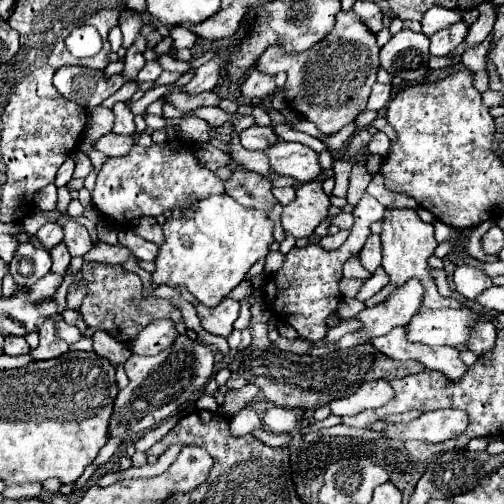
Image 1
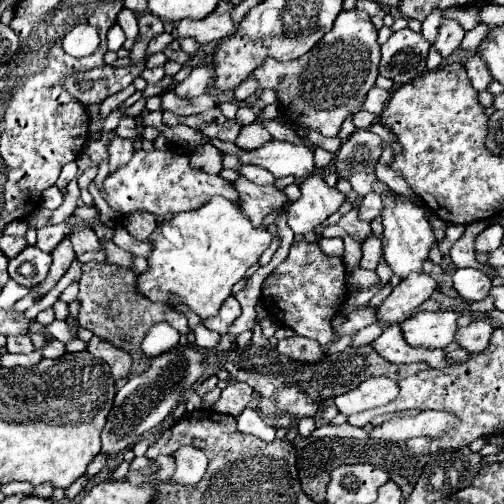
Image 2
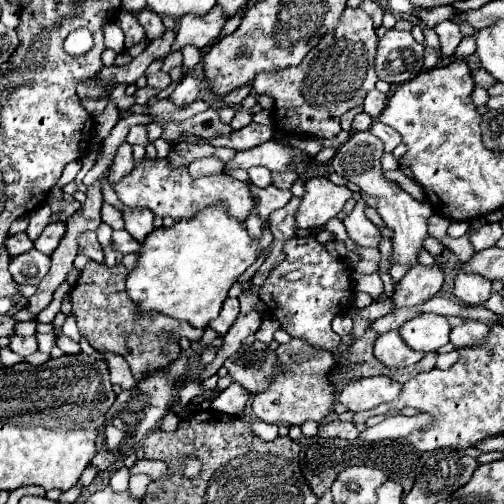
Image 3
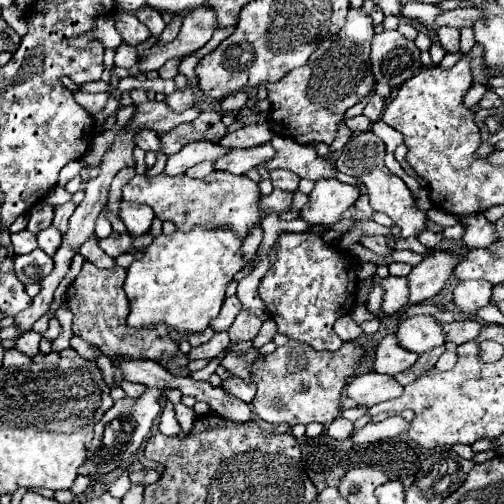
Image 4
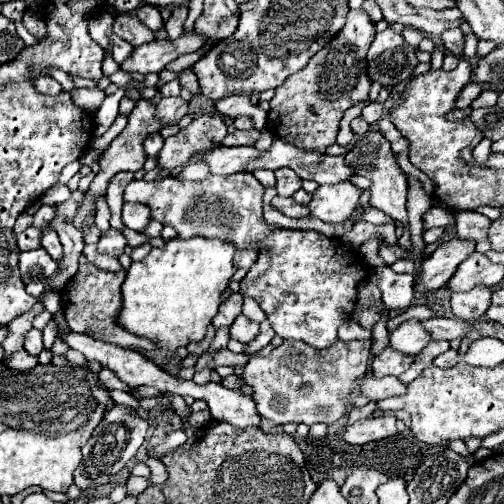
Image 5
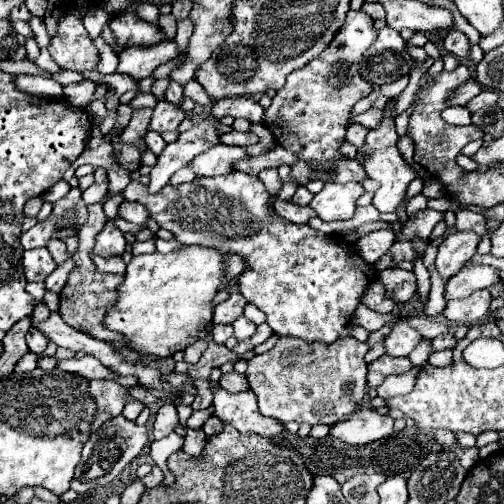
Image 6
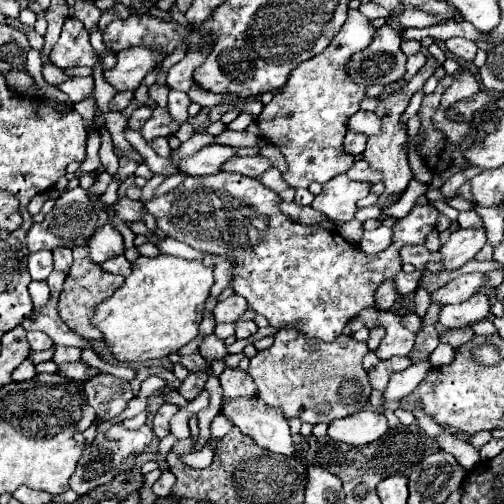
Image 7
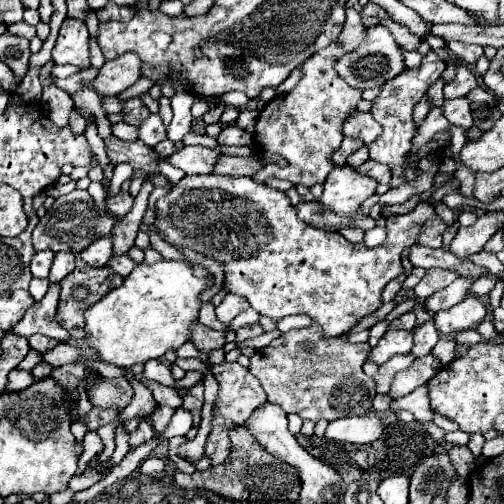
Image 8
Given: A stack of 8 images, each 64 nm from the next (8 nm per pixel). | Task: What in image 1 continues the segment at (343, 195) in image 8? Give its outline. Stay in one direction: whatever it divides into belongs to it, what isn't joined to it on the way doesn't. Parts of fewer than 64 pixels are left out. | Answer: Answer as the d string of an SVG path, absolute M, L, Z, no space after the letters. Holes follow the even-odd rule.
M312 180L312 184L302 184L296 188L296 198L288 206L284 206L282 228L294 238L308 238L328 216L328 208L330 200L322 192L320 180Z

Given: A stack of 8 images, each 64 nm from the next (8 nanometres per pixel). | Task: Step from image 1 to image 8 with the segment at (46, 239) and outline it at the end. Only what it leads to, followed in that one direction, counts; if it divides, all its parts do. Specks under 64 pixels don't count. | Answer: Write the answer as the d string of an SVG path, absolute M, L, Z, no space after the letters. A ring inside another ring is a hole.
M56 252L48 280L60 282L64 276L68 276L72 272L72 268L74 268L74 254L72 252Z

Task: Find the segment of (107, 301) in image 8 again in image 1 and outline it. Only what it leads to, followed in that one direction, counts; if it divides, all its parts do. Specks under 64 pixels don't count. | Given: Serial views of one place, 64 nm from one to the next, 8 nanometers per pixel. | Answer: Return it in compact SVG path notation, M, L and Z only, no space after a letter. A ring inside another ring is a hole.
M212 194L204 200L192 202L188 208L174 208L164 224L166 244L160 246L156 256L156 270L152 274L152 284L168 284L168 286L186 286L202 304L216 306L224 296L228 296L246 276L254 262L264 258L274 242L272 236L274 222L270 220L270 212L256 208L242 208L228 194Z

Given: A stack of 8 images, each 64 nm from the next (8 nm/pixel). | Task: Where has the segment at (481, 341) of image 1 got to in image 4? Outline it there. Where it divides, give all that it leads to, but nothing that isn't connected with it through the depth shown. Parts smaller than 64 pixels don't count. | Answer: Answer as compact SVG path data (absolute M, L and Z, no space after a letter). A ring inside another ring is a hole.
M464 318L464 320L456 320L452 324L442 324L444 332L446 332L446 340L454 342L454 344L464 344L472 338L476 338L482 330L482 322L472 320L472 318Z

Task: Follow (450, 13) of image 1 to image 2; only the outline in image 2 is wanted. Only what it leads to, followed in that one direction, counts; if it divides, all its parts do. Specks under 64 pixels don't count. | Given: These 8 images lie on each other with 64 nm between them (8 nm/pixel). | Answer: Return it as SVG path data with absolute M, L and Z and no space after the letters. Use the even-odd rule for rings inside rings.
M432 10L432 12L426 16L426 20L422 22L422 36L428 38L430 44L432 44L432 40L436 40L436 32L438 32L438 28L440 28L440 24L442 24L444 20L446 20L446 18L444 18L444 12L442 12L442 10Z

